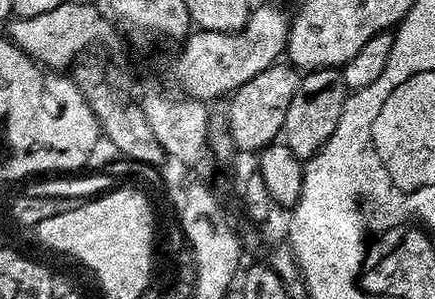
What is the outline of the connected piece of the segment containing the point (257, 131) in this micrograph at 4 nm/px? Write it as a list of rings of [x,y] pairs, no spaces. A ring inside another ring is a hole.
[[[277,61],[271,67],[262,69],[258,77],[250,77],[246,85],[232,92],[230,96],[232,104],[228,107],[226,130],[237,152],[259,153],[269,143],[277,142],[282,121],[286,121],[286,109],[290,109],[290,100],[294,98],[294,89],[298,89],[301,78],[301,72],[297,68],[287,62]]]

